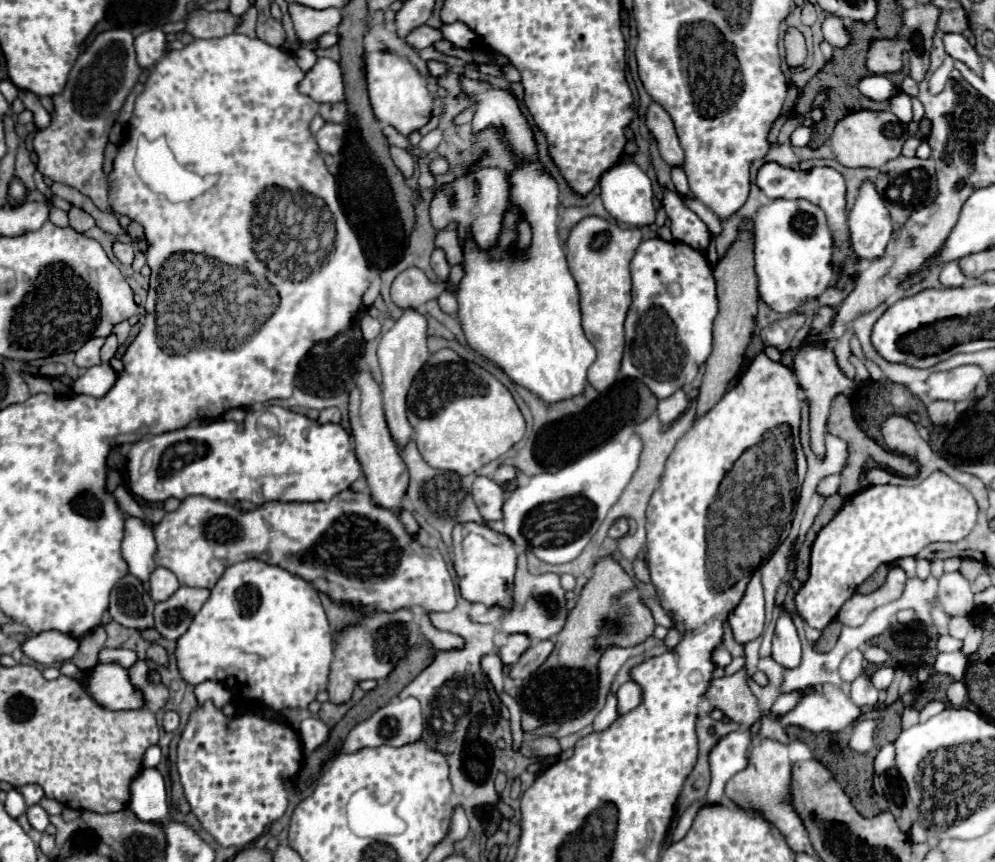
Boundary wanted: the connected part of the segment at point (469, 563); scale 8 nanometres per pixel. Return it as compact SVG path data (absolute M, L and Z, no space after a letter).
M458 523L452 531L454 571L464 599L484 605L500 603L504 609L512 605L512 581L516 571L516 549L508 535L494 531L486 523Z

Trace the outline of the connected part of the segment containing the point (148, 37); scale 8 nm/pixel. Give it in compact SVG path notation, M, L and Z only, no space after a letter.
M158 29L146 31L136 37L134 47L136 47L136 55L138 55L138 65L142 69L150 69L156 65L158 59L164 57L166 35L164 35L164 31L158 31Z

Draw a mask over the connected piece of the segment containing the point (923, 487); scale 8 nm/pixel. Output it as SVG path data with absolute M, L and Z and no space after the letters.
M934 471L916 487L872 485L858 491L818 533L810 555L810 577L796 595L796 609L810 627L822 631L878 565L914 557L936 541L956 543L964 539L976 525L976 515L978 505L972 493L942 471Z

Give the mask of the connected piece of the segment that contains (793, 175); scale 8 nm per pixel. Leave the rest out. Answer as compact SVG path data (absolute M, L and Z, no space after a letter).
M766 163L756 177L758 187L770 197L770 199L808 199L814 205L818 205L826 217L828 217L828 225L834 237L834 247L842 253L842 259L834 259L832 267L836 271L838 277L856 277L856 265L858 265L858 257L852 251L852 243L850 243L850 233L848 233L848 215L846 215L846 183L844 177L830 167L812 167L810 171L792 171L786 167L780 167L778 163Z

